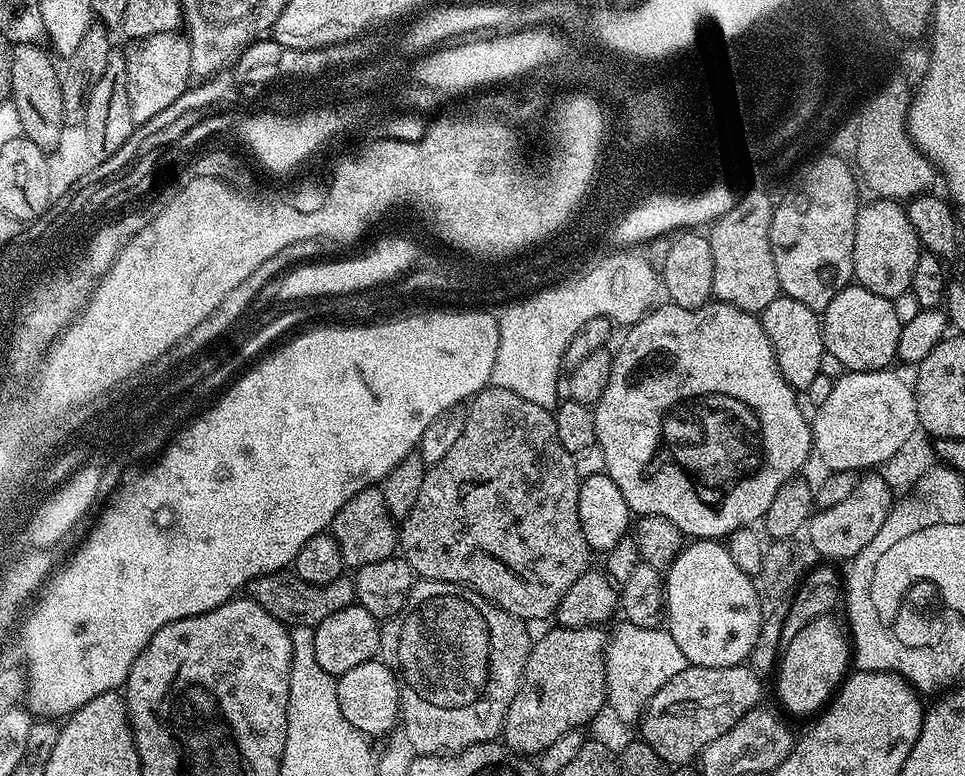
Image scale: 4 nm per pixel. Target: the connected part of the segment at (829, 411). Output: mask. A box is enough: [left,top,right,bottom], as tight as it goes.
[810,368,918,472]

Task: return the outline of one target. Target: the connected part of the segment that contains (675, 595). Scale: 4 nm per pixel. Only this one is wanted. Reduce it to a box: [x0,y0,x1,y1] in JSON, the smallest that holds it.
[666,540,760,668]

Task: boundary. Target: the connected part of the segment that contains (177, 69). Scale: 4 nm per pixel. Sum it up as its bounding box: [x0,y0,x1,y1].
[123,31,193,126]

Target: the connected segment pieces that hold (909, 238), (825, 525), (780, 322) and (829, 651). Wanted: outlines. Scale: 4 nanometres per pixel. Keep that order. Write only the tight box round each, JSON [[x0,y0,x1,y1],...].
[[852,198,922,301],[806,474,894,561],[758,294,826,390],[776,616,850,717]]

